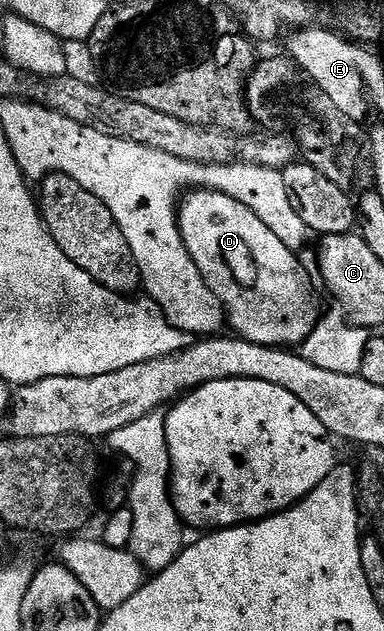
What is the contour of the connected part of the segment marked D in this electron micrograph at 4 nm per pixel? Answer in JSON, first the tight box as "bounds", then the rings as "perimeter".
{"bounds":[177,189,322,347],"perimeter":[[[199,189],[190,192],[188,196],[180,202],[179,212],[177,215],[177,225],[181,229],[183,235],[183,243],[187,247],[187,251],[191,255],[191,259],[195,259],[195,267],[199,267],[199,275],[203,275],[203,279],[207,283],[207,287],[211,287],[211,291],[227,310],[227,321],[231,326],[232,332],[240,335],[244,340],[251,343],[259,343],[260,345],[276,345],[278,347],[299,347],[302,342],[306,341],[315,331],[317,322],[321,320],[322,310],[317,310],[317,297],[313,294],[314,278],[301,266],[300,256],[294,250],[287,247],[287,243],[283,239],[279,239],[279,235],[275,235],[275,231],[271,231],[271,227],[267,227],[267,223],[263,219],[259,219],[259,215],[255,215],[255,211],[251,211],[251,207],[247,207],[243,203],[239,203],[235,199],[231,199],[231,195],[223,195],[214,189]]]}

